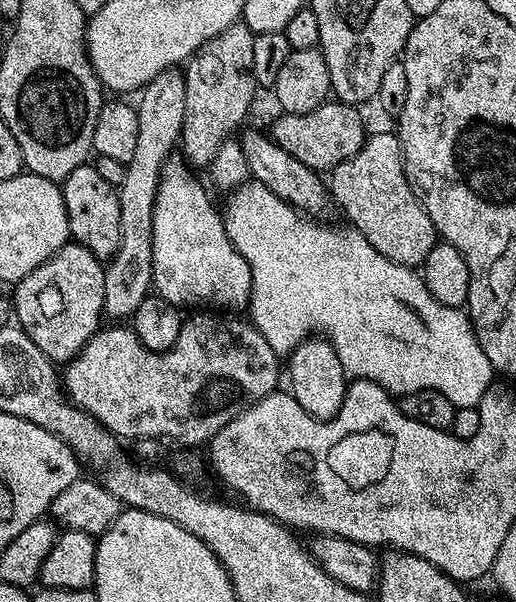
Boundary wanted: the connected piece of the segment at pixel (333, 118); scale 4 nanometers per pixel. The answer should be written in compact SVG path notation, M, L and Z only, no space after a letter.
M342 101L322 103L304 115L280 114L280 119L269 128L269 134L285 153L293 153L297 161L309 169L320 173L330 172L332 167L344 163L363 147L369 138L369 131L363 128L363 119L359 116L360 108Z

